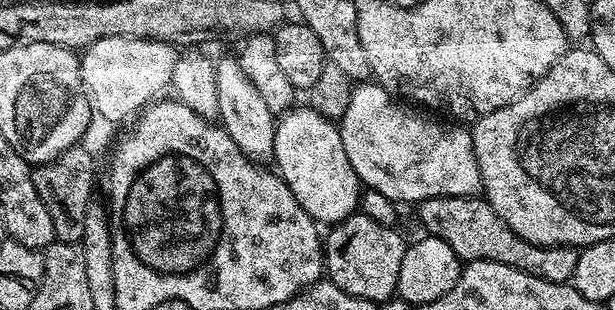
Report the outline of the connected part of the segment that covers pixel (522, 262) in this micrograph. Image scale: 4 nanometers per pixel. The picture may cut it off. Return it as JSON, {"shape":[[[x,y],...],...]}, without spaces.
{"shape":[[[479,196],[435,197],[419,202],[418,209],[420,209],[420,221],[424,224],[423,232],[427,236],[437,237],[450,243],[450,247],[460,256],[461,262],[493,261],[494,263],[506,263],[510,267],[526,271],[538,279],[546,279],[550,283],[558,283],[559,285],[571,282],[574,267],[578,267],[579,248],[570,245],[535,245],[518,235],[514,235],[514,231],[510,231],[510,227],[506,227],[502,223],[502,219],[498,219],[498,215],[489,207],[488,202]]]}

